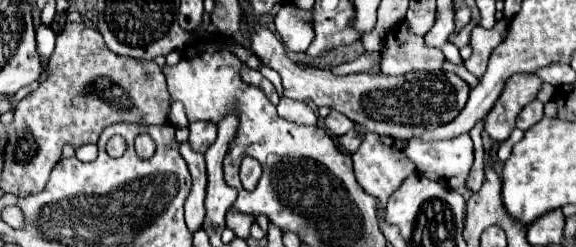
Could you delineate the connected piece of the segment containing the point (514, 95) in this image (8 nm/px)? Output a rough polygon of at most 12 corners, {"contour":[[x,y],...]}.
{"contour":[[535,74],[507,80],[485,118],[493,142],[511,136],[517,114],[535,100]]}

